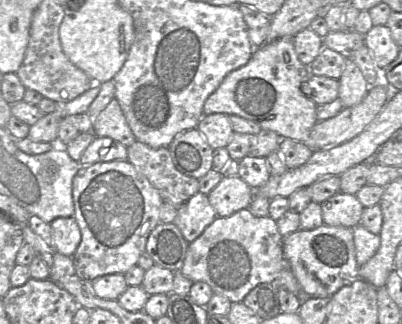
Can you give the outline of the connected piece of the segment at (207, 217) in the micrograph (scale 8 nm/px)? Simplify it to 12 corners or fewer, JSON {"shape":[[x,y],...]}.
{"shape":[[198,192],[177,208],[173,223],[190,244],[216,217]]}

